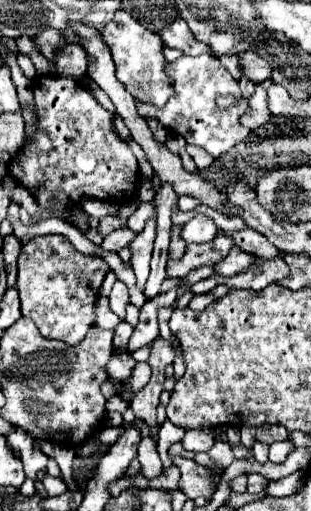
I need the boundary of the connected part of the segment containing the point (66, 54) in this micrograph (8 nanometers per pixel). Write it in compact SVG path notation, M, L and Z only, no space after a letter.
M66 45L56 61L54 61L56 73L62 77L72 77L72 79L82 79L86 75L86 51L80 45Z

